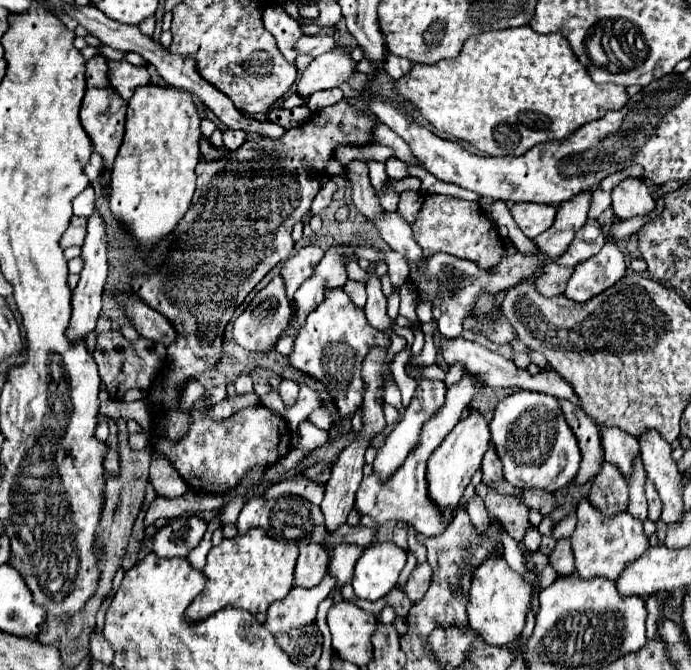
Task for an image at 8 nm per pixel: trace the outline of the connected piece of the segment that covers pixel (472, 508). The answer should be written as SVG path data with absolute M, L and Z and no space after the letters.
M475 495L467 505L465 505L469 517L471 517L471 523L477 527L477 531L483 535L487 531L487 527L491 525L491 519L489 519L489 513L485 509L485 505L481 503L481 499Z

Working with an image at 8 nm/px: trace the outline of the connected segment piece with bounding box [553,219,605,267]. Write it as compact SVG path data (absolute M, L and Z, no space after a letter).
M589 219L585 223L585 227L577 231L577 235L571 241L571 245L567 247L567 251L563 255L555 257L553 261L563 267L573 267L575 263L581 263L581 261L593 257L597 251L601 251L603 243L605 243L605 235L603 235L601 227Z

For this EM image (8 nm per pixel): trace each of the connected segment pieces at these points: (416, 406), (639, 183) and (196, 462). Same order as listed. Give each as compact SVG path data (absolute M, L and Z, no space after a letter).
M419 379L417 381L417 389L415 389L415 395L413 395L409 407L405 407L403 417L399 419L399 423L395 423L395 427L387 435L383 447L377 449L377 457L373 461L373 471L379 475L381 481L387 481L401 467L401 463L407 459L407 455L415 449L415 445L419 443L419 437L421 437L423 425L443 407L445 391L447 391L445 383L441 383L441 381L433 381L433 379Z
M627 177L613 189L611 197L613 197L611 207L619 219L645 215L655 207L655 199L651 197L651 191L647 189L641 177Z
M203 401L195 403L193 427L181 441L169 443L167 439L161 439L161 437L153 439L153 447L157 451L163 451L173 461L173 465L177 467L185 483L195 493L209 493L209 495L229 493L241 483L241 479L251 469L255 467L267 469L275 465L281 457L285 457L291 449L291 431L287 427L287 421L283 419L283 439L281 439L281 417L263 405L247 407L231 415L229 419L223 419L217 423L201 417L199 411L203 411Z

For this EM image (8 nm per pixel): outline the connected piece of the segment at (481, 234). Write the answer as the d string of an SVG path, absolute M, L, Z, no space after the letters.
M427 195L423 207L413 223L413 237L423 247L423 251L445 251L461 259L475 259L481 267L491 267L505 255L503 239L499 239L495 223L489 221L487 213L475 203L457 199L451 195Z

